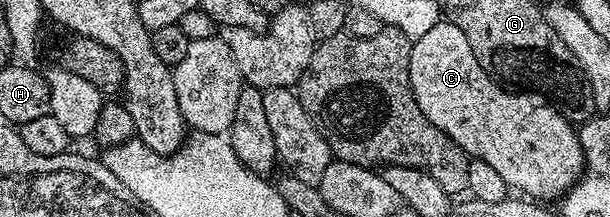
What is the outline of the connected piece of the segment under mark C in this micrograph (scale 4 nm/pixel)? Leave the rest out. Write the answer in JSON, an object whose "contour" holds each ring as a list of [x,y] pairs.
{"contour":[[[441,22],[430,26],[426,34],[415,37],[410,54],[410,82],[414,98],[426,118],[430,118],[430,122],[434,122],[434,126],[447,134],[471,159],[490,162],[490,166],[506,178],[509,189],[516,191],[517,188],[520,191],[517,193],[528,198],[541,196],[544,200],[555,201],[585,175],[586,163],[580,134],[572,121],[555,103],[546,102],[543,95],[528,90],[509,90],[493,79],[488,69],[478,62],[470,42],[466,42],[466,34],[462,34],[458,26]]]}

